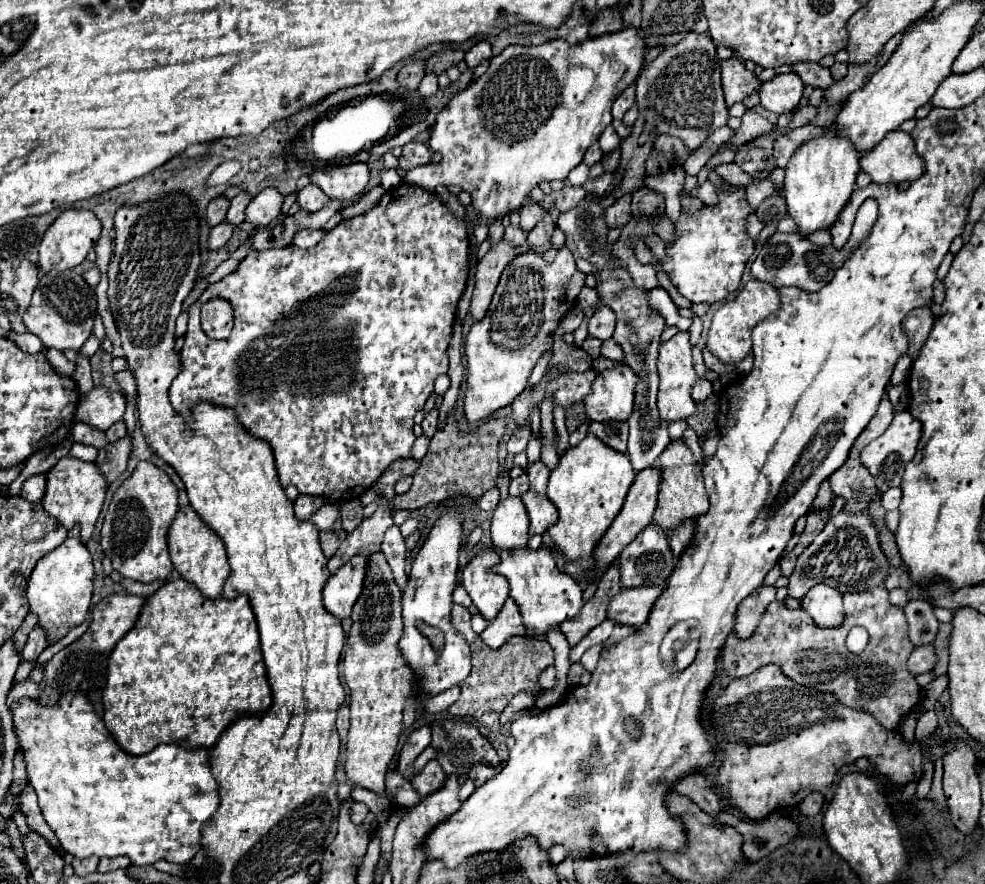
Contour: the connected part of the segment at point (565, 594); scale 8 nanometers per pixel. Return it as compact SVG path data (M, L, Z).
M520 548L512 552L498 552L500 554L500 566L496 572L500 572L508 584L510 584L510 596L516 600L522 622L526 626L526 638L544 638L550 630L556 630L562 626L562 622L574 618L580 614L580 608L584 606L582 588L566 574L558 572L556 562L548 548Z

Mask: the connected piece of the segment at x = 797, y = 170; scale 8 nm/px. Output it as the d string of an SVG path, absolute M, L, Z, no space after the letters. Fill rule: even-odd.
M826 128L822 136L802 144L786 166L784 198L788 214L796 222L798 234L808 238L816 230L830 230L840 212L848 204L850 194L856 188L856 174L860 170L860 154L850 140L834 136L832 128Z

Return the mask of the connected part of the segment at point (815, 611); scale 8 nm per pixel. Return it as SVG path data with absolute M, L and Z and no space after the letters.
M828 584L812 586L802 598L802 608L820 626L836 626L844 618L842 594Z

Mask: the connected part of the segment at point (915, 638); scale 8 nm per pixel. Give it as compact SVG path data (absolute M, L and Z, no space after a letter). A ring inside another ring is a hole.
M910 600L904 606L904 614L908 620L908 638L912 644L930 644L938 630L938 620L932 614L932 606L926 600Z

